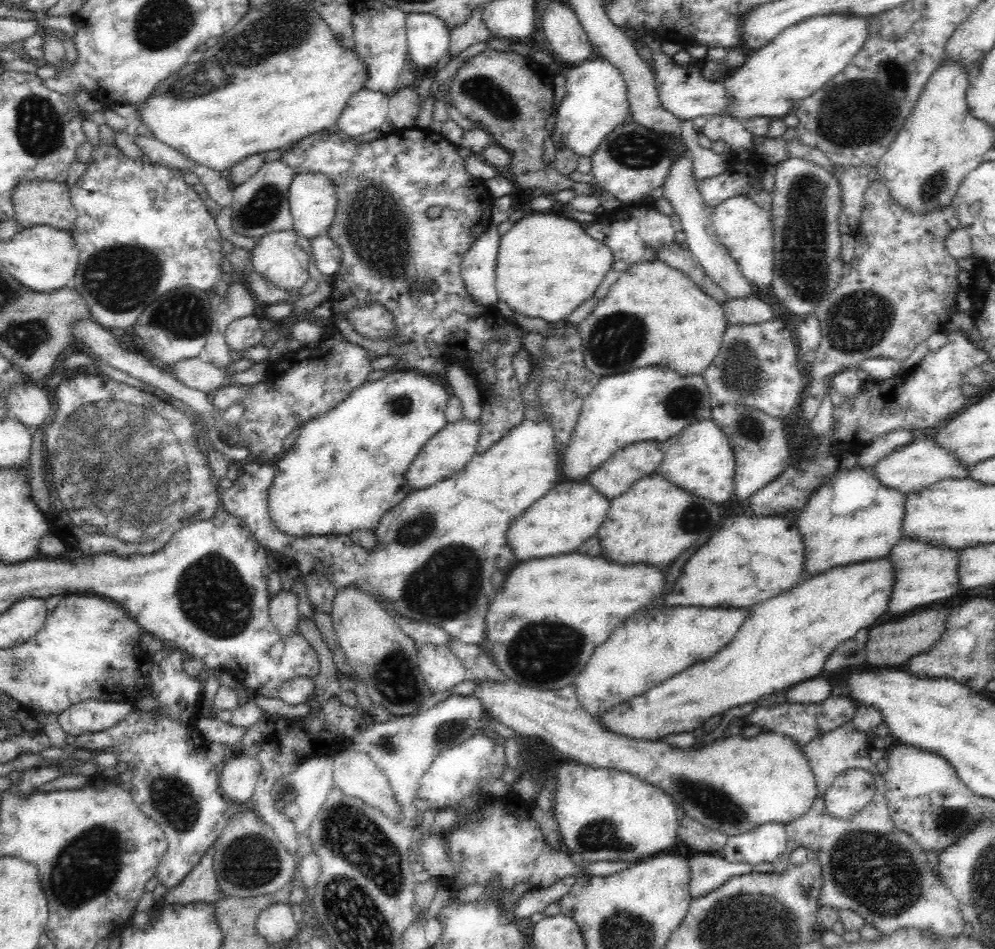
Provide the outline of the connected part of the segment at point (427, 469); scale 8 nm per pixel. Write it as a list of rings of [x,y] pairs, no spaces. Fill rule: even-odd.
[[[462,417],[458,422],[448,423],[439,430],[418,452],[418,456],[412,460],[406,472],[406,479],[410,490],[420,490],[441,480],[450,478],[455,472],[462,470],[472,456],[480,438],[480,423]]]

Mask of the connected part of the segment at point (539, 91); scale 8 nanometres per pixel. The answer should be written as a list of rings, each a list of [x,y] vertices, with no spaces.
[[[484,49],[479,54],[470,57],[461,64],[456,75],[449,80],[450,106],[457,109],[463,116],[476,122],[486,130],[493,144],[506,147],[510,152],[510,166],[512,176],[516,178],[519,186],[525,190],[537,190],[539,193],[554,195],[565,188],[576,189],[577,184],[554,167],[554,163],[544,163],[543,145],[549,135],[550,123],[556,112],[556,104],[559,97],[559,85],[556,74],[545,64],[535,63],[530,56],[520,55],[514,51],[499,51],[496,49]]]

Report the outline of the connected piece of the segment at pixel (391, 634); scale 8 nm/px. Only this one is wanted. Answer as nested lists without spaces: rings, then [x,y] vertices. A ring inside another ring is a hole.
[[[342,588],[332,601],[330,617],[340,648],[352,670],[366,685],[372,703],[382,705],[393,717],[419,712],[418,704],[434,693],[424,683],[415,640],[398,629],[389,612],[366,592]]]

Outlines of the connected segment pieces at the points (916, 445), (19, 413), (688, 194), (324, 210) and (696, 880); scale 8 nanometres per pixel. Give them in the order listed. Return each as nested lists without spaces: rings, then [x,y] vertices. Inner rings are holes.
[[[922,433],[914,436],[908,444],[886,454],[882,460],[878,460],[878,464],[874,464],[872,467],[874,467],[876,479],[880,480],[882,485],[900,491],[905,495],[920,492],[922,488],[926,488],[939,480],[944,480],[944,478],[969,478],[969,468],[964,467],[956,459],[956,455],[938,447],[938,443],[932,437]]]
[[[26,380],[24,384],[8,390],[6,407],[12,418],[34,430],[50,420],[53,401],[46,390]]]
[[[686,153],[678,155],[671,164],[664,182],[660,186],[660,196],[667,198],[674,208],[674,213],[681,219],[682,230],[686,234],[684,246],[691,250],[696,260],[704,267],[706,274],[726,292],[728,298],[744,298],[758,293],[761,289],[748,282],[740,272],[736,261],[729,255],[727,248],[719,241],[715,228],[712,226],[713,208],[706,205],[698,180],[692,173],[693,158]]]
[[[317,172],[295,174],[288,198],[293,229],[299,236],[312,239],[332,224],[338,197],[328,176]]]
[[[696,852],[696,856],[687,858],[691,872],[689,889],[692,898],[707,895],[708,892],[720,888],[726,880],[753,871],[751,864],[735,863],[724,860],[724,857],[708,854],[708,852],[704,854]]]

